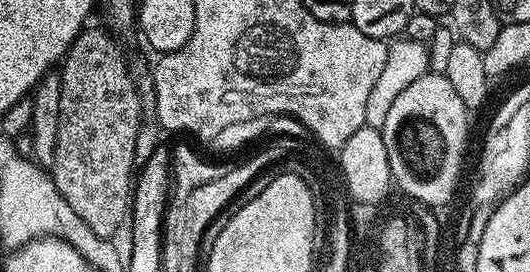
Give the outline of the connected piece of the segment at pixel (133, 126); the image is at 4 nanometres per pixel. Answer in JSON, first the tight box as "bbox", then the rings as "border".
{"bbox":[49,27,143,238],"border":[[[84,27],[61,61],[61,123],[57,129],[55,165],[49,171],[61,198],[73,206],[73,214],[79,215],[93,234],[111,238],[122,224],[124,227],[131,210],[133,173],[136,171],[133,150],[137,146],[143,107],[139,104],[135,76],[127,69],[127,60],[115,41],[118,39],[106,27],[91,27]]]}

